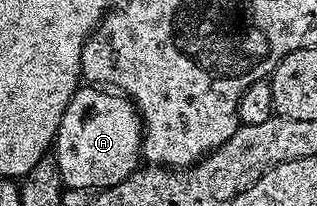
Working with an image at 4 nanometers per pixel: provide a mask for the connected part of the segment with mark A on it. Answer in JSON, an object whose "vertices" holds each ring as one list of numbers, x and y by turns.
{"vertices":[[94,84,83,85,74,93,72,100,68,100,68,108,64,108,52,157,58,163,62,185,67,190,103,190,112,184,120,184,120,180,140,166,142,117,125,94]]}

